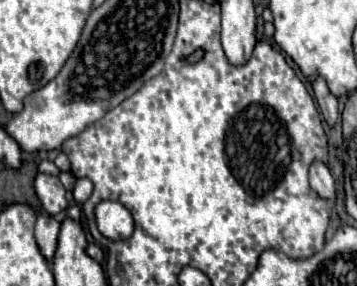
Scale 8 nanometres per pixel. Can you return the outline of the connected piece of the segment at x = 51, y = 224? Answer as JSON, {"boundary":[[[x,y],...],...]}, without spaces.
{"boundary":[[[50,215],[38,217],[34,235],[36,235],[36,243],[46,259],[54,257],[54,251],[58,247],[58,231],[60,231],[60,223],[54,217],[50,217]]]}

